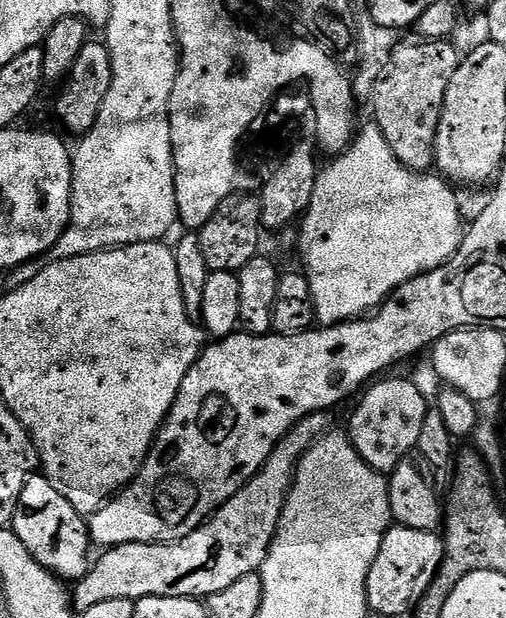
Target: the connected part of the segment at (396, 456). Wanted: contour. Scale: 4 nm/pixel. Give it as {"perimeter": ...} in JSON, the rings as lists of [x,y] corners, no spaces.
{"perimeter":[[[384,377],[362,391],[363,399],[356,404],[355,411],[351,414],[351,430],[349,429],[351,442],[356,452],[362,456],[363,462],[384,476],[390,475],[391,471],[397,468],[397,464],[401,464],[401,460],[418,447],[421,424],[425,424],[425,416],[429,409],[426,396],[409,379],[391,377]]]}

